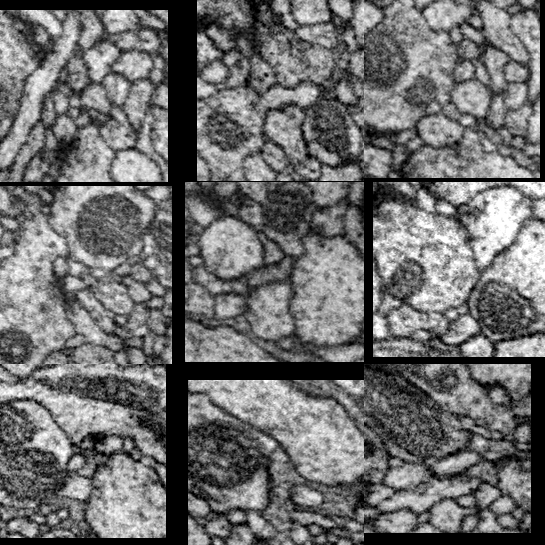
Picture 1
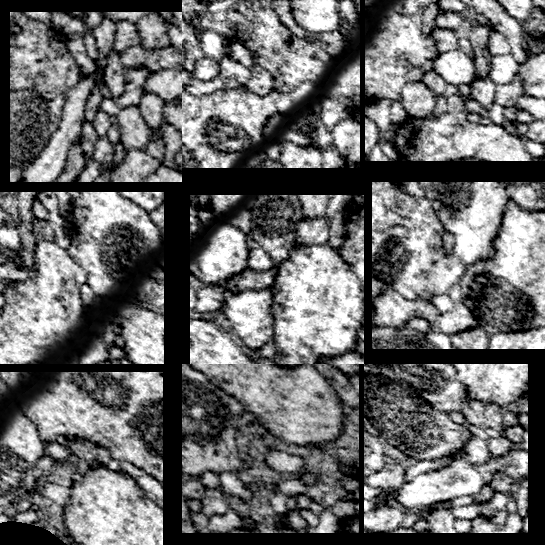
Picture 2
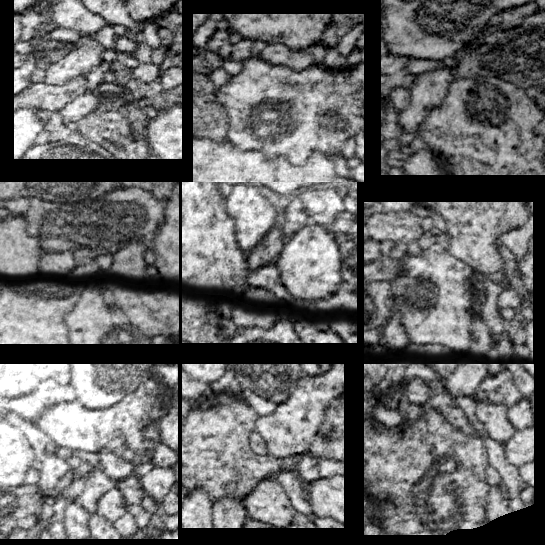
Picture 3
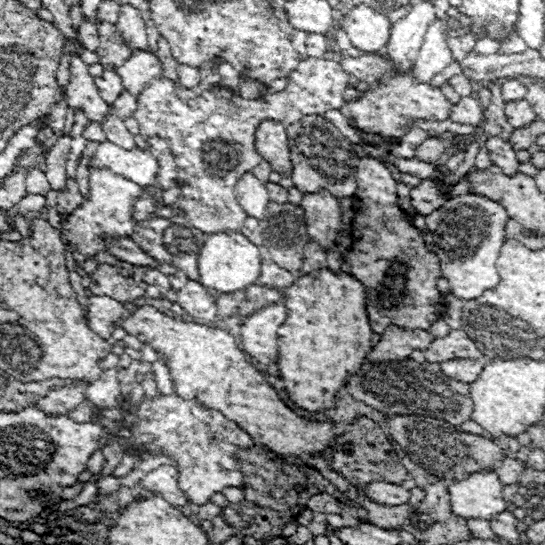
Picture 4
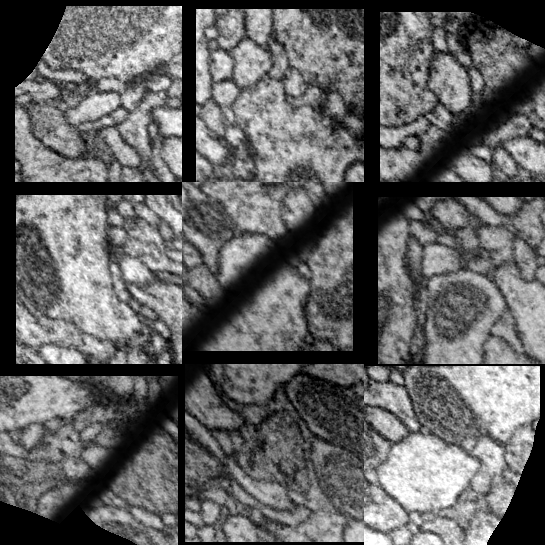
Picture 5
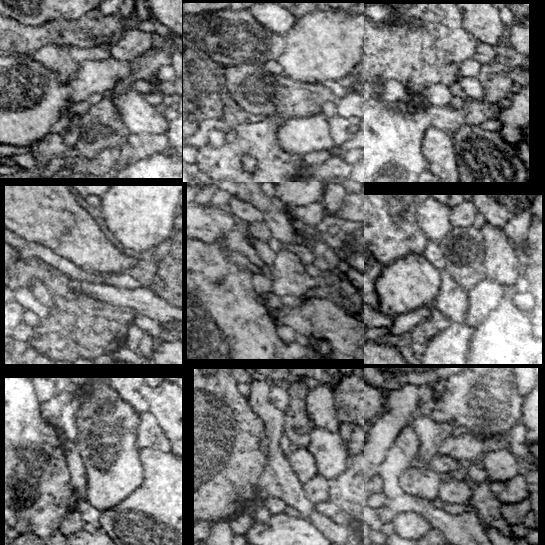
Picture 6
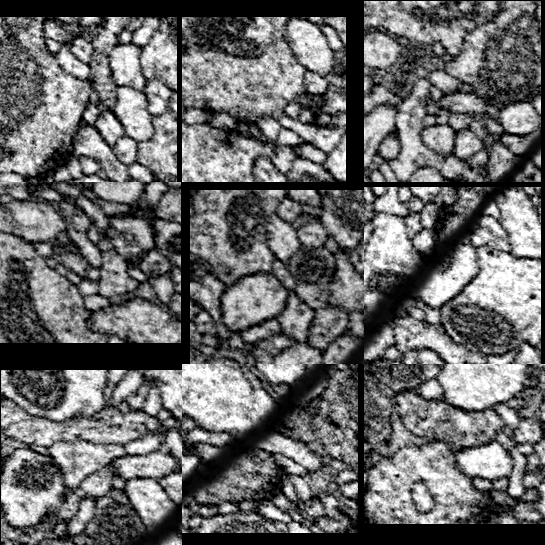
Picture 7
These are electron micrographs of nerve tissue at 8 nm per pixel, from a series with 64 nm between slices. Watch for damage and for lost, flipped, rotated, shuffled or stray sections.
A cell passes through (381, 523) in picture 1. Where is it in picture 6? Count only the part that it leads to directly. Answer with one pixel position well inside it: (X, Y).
(174, 356)

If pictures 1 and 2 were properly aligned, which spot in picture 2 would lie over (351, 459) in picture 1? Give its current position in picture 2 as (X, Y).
(329, 422)

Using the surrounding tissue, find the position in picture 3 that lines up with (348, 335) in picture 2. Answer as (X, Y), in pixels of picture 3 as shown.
(167, 255)

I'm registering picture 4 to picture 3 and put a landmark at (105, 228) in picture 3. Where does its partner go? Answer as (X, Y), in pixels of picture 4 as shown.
(404, 377)

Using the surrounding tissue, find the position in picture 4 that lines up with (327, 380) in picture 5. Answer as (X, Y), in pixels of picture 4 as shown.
(387, 365)

